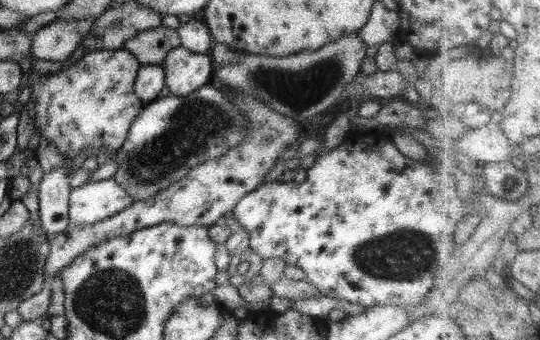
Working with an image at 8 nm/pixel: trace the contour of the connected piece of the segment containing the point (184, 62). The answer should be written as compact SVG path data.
M181 46L165 56L161 67L164 69L164 83L171 94L178 96L186 96L212 83L215 75L209 53L193 53Z

